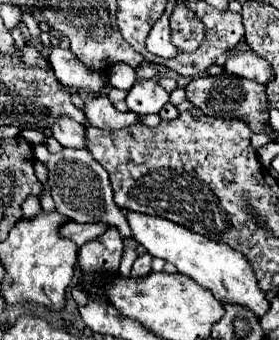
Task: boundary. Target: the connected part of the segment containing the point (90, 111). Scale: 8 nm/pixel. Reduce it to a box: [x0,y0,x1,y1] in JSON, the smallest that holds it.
[85,95,141,129]

